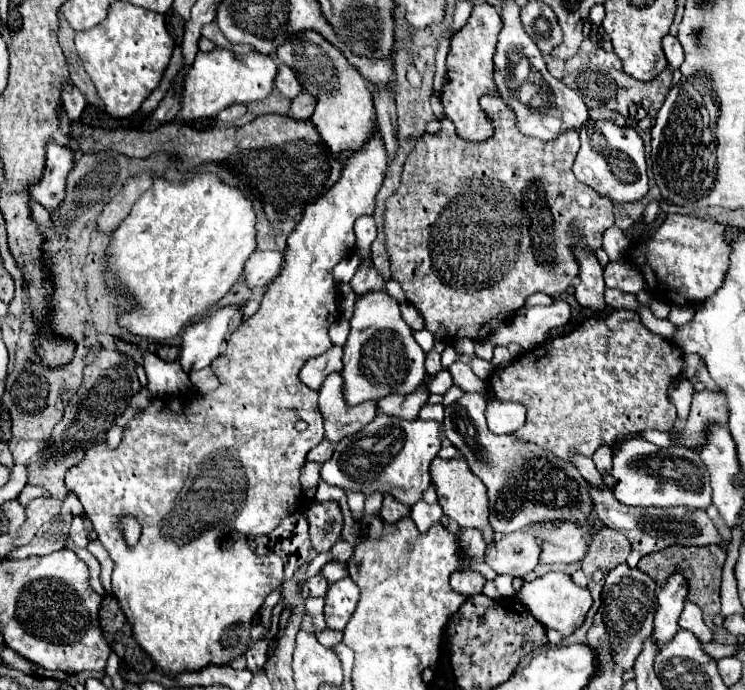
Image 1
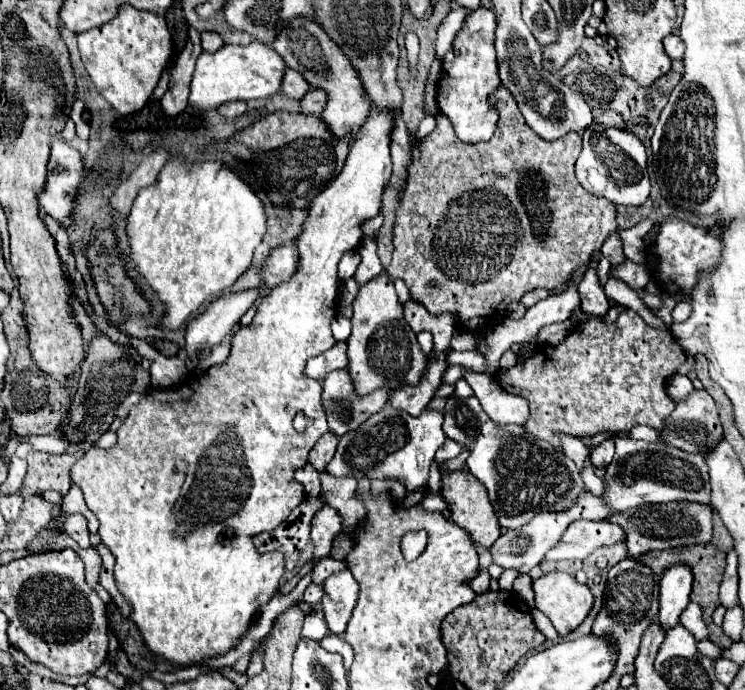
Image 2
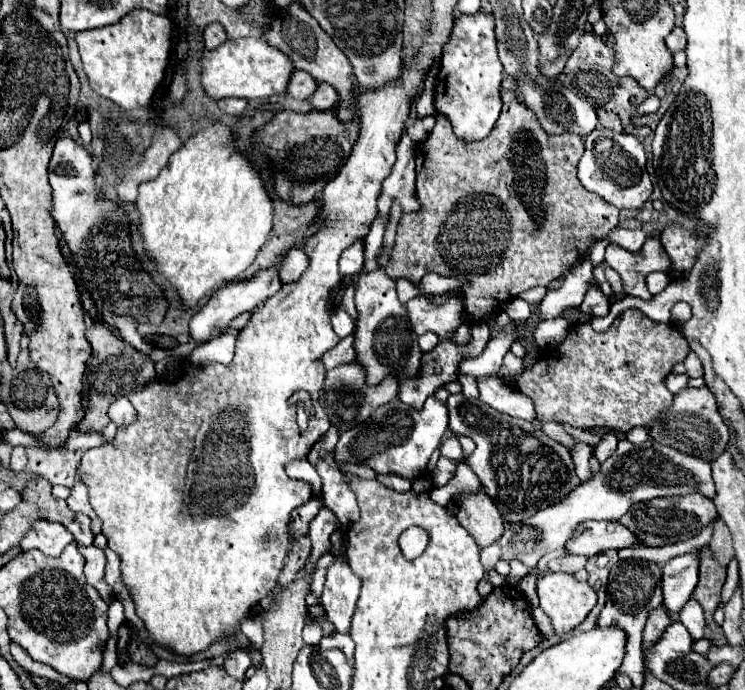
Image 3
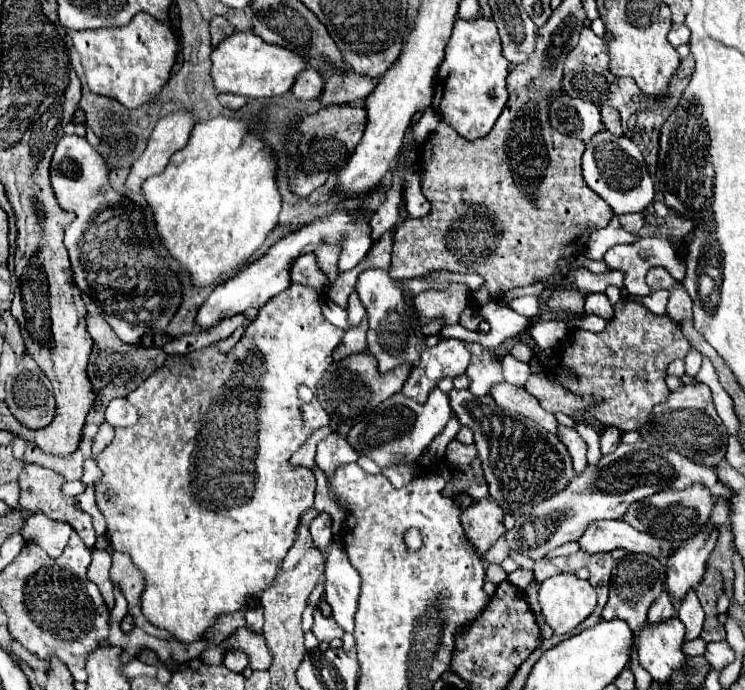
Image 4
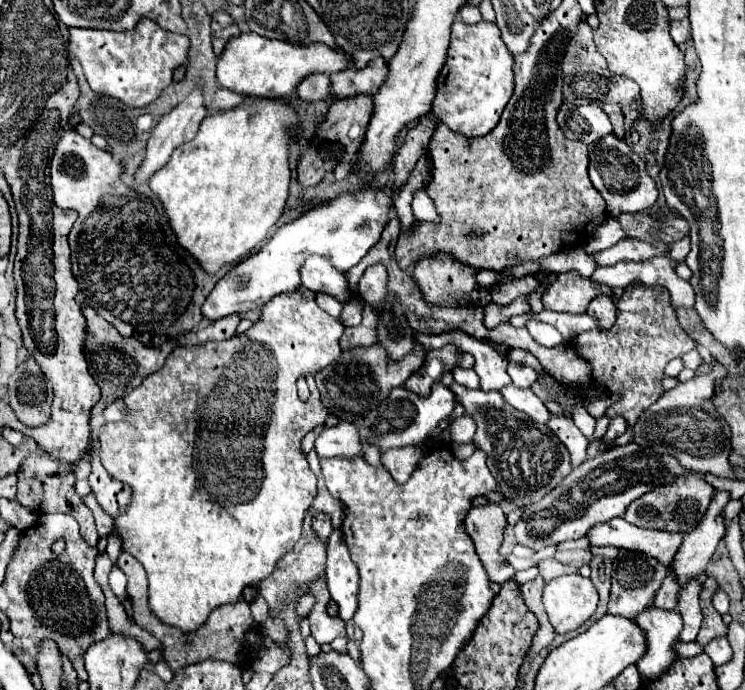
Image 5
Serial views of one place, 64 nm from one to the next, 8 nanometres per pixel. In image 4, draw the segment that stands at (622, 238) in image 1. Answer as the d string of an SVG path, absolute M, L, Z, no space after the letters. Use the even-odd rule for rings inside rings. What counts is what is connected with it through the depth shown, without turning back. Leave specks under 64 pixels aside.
M640 238L632 244L620 244L620 246L614 246L610 248L606 254L604 254L604 262L610 266L610 268L616 268L616 270L622 270L626 274L626 280L624 280L624 288L630 292L630 294L636 294L636 296L648 296L650 294L650 288L646 286L644 282L644 276L650 268L654 266L664 266L674 278L682 280L686 276L686 264L680 256L676 256L670 240L666 238Z

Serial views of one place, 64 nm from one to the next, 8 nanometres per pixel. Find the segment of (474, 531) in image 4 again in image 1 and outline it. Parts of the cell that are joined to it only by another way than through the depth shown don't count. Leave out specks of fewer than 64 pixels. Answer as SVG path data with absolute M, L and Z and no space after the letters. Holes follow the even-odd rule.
M434 458L430 466L432 482L436 484L438 492L438 502L444 508L444 514L454 520L460 528L478 528L486 532L484 542L490 544L494 542L494 530L490 530L490 520L488 520L488 496L486 496L486 486L482 484L480 478L476 478L470 468L466 466L464 458L458 460L442 460Z

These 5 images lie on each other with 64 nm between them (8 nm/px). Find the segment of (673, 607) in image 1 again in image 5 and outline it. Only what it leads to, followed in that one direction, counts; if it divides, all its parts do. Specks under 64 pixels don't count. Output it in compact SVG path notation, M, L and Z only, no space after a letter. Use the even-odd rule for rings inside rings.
M716 490L706 514L702 516L702 522L698 522L698 526L686 534L672 564L680 584L704 574L706 562L712 558L718 542L724 538L724 506L728 500L728 492Z

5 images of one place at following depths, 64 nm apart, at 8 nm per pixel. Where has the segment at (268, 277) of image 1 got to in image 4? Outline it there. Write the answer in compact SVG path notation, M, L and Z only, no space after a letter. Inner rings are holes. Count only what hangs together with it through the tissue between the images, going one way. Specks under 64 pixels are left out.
M304 254L292 264L292 280L306 284L306 286L312 286L322 294L328 294L328 290L332 288L332 282L316 266L314 254Z

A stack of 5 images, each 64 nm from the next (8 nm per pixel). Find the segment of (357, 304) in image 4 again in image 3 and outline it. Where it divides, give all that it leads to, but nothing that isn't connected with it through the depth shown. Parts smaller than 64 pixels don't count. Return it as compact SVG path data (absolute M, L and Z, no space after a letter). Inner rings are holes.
M350 286L348 290L346 290L346 294L344 294L344 298L342 298L342 308L356 320L358 318L358 310L356 310L356 306L354 306L354 286Z

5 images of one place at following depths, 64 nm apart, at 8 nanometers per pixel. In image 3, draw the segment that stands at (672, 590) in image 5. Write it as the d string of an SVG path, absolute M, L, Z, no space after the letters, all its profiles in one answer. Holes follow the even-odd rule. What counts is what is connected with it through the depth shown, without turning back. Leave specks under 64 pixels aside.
M658 606L650 612L650 618L646 622L646 628L644 628L644 650L654 644L654 640L658 640L658 636L664 632L664 628L672 622L670 614L666 614L666 608L664 606Z

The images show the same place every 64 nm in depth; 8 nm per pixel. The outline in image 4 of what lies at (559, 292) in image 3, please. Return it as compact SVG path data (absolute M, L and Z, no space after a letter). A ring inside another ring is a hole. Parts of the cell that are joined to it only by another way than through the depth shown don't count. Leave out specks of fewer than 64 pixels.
M572 270L568 276L582 292L604 292L610 284L622 288L622 282L624 282L620 270L606 270L600 274L592 274L588 270Z

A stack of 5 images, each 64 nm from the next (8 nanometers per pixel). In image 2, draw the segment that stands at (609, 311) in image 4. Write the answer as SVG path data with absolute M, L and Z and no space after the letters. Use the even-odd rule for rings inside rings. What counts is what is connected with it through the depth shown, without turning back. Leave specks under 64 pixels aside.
M590 262L590 268L588 272L584 274L580 286L580 308L588 314L594 314L594 316L606 316L608 308L610 308L610 302L602 290L602 286L598 284L598 278L596 278L596 262Z

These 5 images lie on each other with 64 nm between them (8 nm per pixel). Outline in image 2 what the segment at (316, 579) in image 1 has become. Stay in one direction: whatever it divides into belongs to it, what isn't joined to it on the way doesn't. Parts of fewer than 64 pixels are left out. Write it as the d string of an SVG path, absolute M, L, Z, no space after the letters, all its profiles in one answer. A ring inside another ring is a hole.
M310 584L303 594L303 601L309 604L320 603L323 595L323 585Z

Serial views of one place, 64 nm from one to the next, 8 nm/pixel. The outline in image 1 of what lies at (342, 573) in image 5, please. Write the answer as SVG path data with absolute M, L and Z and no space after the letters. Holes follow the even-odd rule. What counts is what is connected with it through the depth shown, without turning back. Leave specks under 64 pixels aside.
M350 576L328 586L324 614L330 630L340 630L340 632L344 630L344 626L348 624L348 620L356 610L358 596L360 596L360 590Z

